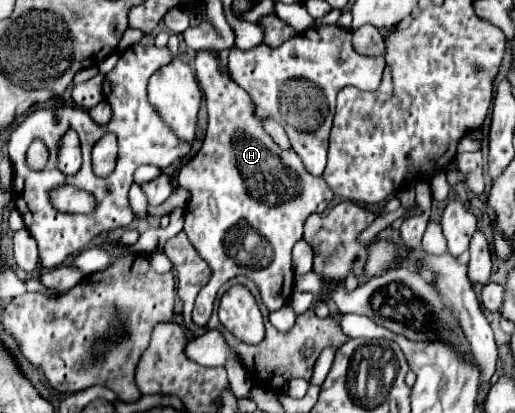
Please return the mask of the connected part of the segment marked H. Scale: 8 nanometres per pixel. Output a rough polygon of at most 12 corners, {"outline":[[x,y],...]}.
{"outline":[[214,59],[200,151],[176,179],[212,269],[206,325],[236,275],[288,303],[292,247],[334,193],[264,131]]}

